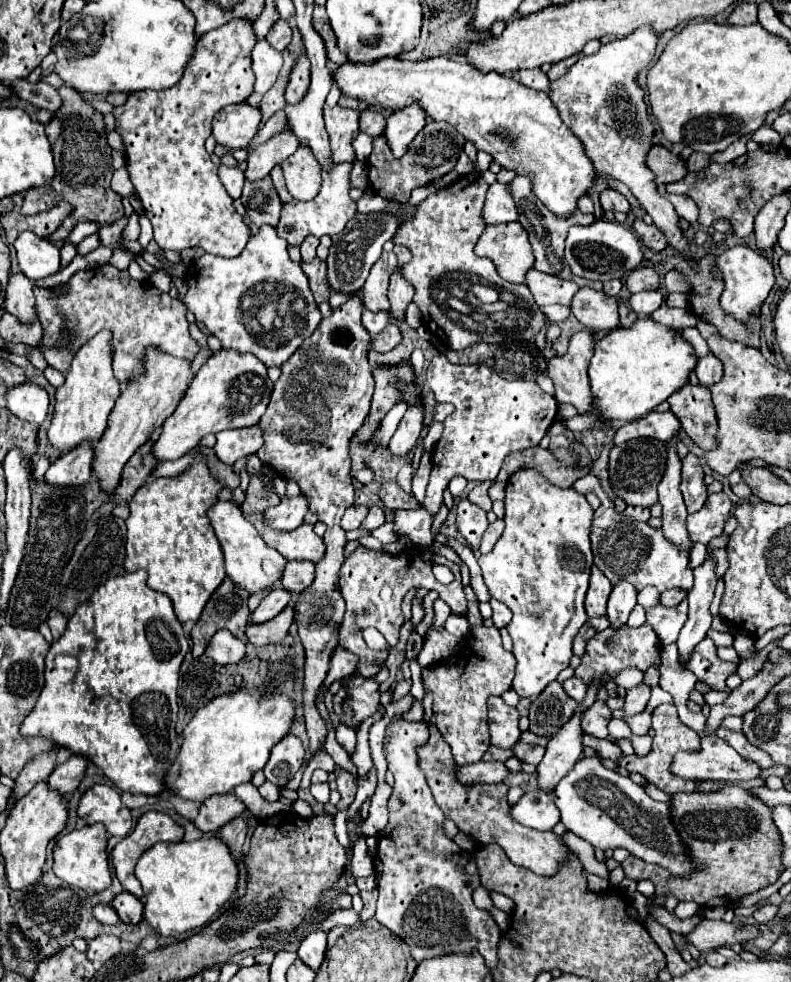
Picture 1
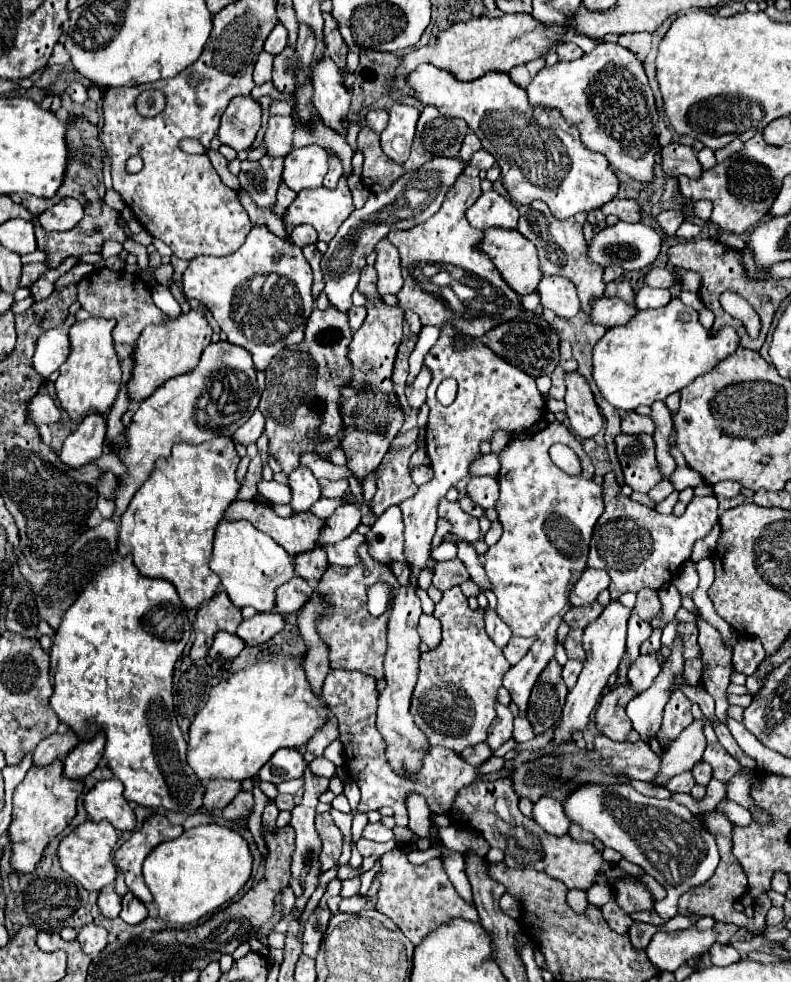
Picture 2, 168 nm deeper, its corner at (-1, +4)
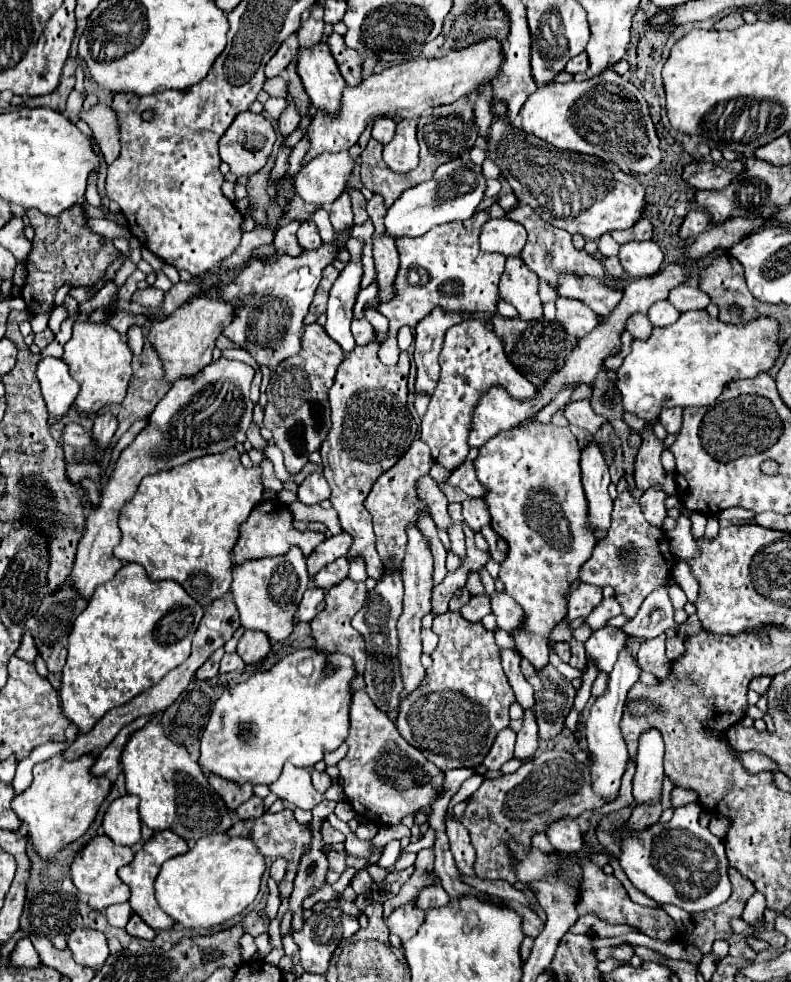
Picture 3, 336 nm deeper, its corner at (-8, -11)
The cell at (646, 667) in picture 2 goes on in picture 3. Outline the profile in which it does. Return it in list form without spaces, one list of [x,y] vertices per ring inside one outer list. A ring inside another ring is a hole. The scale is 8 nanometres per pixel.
[[[660,634],[656,638],[648,638],[640,642],[638,650],[638,664],[642,672],[652,672],[654,676],[662,678],[670,670],[670,660],[664,654],[664,640],[666,636]]]

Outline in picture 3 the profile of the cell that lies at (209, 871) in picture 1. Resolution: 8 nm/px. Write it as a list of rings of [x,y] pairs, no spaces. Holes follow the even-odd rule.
[[[228,834],[204,836],[182,856],[166,860],[156,878],[156,900],[160,908],[186,928],[212,928],[254,902],[264,874],[264,856],[254,842],[230,838]]]

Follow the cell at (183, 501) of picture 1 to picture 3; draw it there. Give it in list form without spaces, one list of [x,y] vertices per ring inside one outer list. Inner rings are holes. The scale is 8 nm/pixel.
[[[236,448],[202,456],[172,470],[146,476],[138,492],[118,516],[122,540],[114,548],[114,554],[124,562],[142,564],[152,580],[170,578],[178,582],[202,606],[214,602],[218,596],[224,596],[232,584],[232,550],[238,542],[240,524],[248,518],[254,504],[262,500],[264,486],[260,476],[262,470],[258,466],[244,468],[240,464]]]

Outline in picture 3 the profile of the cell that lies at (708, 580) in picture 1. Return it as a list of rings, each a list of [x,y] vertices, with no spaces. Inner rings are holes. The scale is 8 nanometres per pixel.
[[[644,732],[640,736],[636,774],[634,774],[634,800],[636,804],[656,804],[662,796],[662,768],[664,744],[660,732]]]

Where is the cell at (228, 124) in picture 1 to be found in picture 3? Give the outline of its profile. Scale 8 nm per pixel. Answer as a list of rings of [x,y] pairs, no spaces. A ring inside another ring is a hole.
[[[246,110],[234,118],[230,128],[220,138],[220,158],[230,166],[230,172],[234,176],[250,176],[264,168],[274,142],[276,142],[276,132],[272,124],[262,114],[252,114],[250,110]]]

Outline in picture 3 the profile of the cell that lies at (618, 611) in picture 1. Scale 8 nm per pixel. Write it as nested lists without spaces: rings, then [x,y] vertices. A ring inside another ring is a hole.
[[[606,626],[602,630],[596,630],[584,646],[586,646],[588,656],[596,658],[598,668],[604,672],[610,672],[614,666],[614,660],[618,660],[618,652],[622,650],[622,644],[626,644],[626,640],[628,640],[628,634],[620,632],[618,628]]]

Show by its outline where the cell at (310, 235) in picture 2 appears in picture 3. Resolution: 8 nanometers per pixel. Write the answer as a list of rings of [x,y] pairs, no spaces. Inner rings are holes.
[[[306,220],[300,224],[300,230],[298,230],[298,242],[304,250],[310,250],[310,248],[318,248],[318,244],[322,242],[322,238],[318,236],[318,228],[314,226],[314,222]]]

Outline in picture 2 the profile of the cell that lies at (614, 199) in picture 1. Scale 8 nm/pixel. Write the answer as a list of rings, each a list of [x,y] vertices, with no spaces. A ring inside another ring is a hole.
[[[615,197],[613,201],[605,203],[601,209],[603,209],[605,215],[617,215],[621,221],[627,221],[627,223],[635,223],[641,217],[639,205],[633,199],[619,199],[619,197]]]

